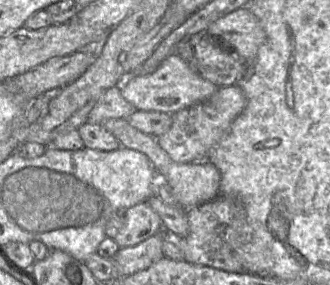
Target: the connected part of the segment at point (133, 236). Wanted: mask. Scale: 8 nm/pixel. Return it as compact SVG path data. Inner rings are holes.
M143 202L125 210L125 223L114 240L120 248L131 247L164 229L159 215Z

